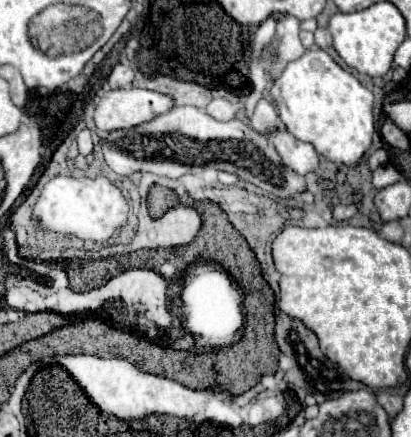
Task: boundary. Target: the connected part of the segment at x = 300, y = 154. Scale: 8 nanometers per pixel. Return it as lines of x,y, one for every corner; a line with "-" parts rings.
274,131
270,135
270,141
274,143
278,155
282,157
282,163
296,171
298,175
306,175
310,171
318,169
318,153
308,143
302,143
294,139
288,131

